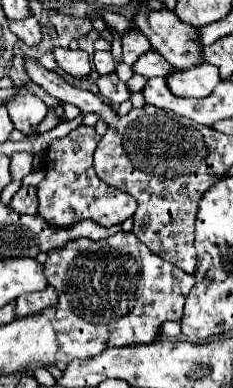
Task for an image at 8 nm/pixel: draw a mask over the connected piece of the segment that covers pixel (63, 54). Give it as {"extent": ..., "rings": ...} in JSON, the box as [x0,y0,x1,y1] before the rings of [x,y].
{"extent":[51,47,91,77],"rings":[[[53,47],[51,53],[55,55],[57,65],[71,77],[87,77],[91,73],[91,63],[89,63],[89,55],[81,49],[71,51],[71,49],[63,49],[63,47]]]}

